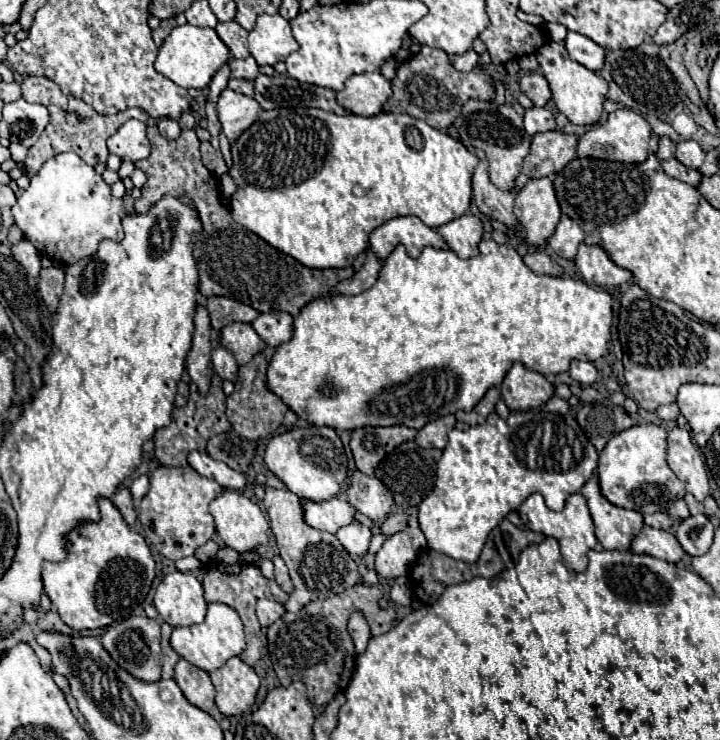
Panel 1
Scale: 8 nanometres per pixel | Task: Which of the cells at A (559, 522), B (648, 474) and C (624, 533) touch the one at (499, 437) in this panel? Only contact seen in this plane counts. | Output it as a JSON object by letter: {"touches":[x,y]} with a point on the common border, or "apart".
{"A":{"touches":[545,502]},"B":{"touches":[597,462]},"C":{"touches":[586,481]}}

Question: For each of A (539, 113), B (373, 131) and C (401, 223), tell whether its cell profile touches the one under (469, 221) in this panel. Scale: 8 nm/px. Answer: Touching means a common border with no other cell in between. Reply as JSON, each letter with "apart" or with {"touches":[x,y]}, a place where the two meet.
{"A":"apart","B":{"touches":[452,219]},"C":{"touches":[443,238]}}

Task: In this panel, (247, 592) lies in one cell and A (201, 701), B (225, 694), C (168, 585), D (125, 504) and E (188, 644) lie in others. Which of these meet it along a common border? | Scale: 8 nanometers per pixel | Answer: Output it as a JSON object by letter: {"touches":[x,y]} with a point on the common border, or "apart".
{"A":"apart","B":{"touches":[245,662]},"C":{"touches":[203,591]},"D":"apart","E":{"touches":[238,616]}}

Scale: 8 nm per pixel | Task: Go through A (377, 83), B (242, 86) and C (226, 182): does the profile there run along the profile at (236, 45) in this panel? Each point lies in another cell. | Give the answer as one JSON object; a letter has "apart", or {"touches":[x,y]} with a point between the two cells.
{"A":"apart","B":"apart","C":"apart"}

